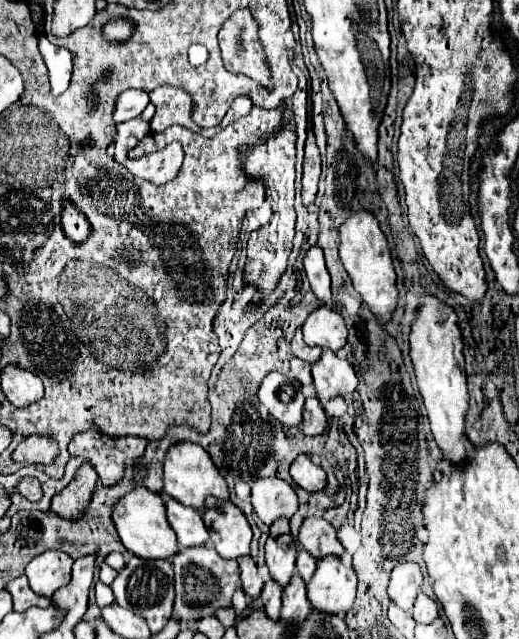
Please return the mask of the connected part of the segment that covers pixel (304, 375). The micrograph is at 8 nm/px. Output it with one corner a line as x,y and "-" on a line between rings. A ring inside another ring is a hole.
291,358
291,372
295,372
295,378
297,378
303,386
307,386
307,384
313,382
313,380
311,380
311,366
309,366
307,362
301,362
299,358

